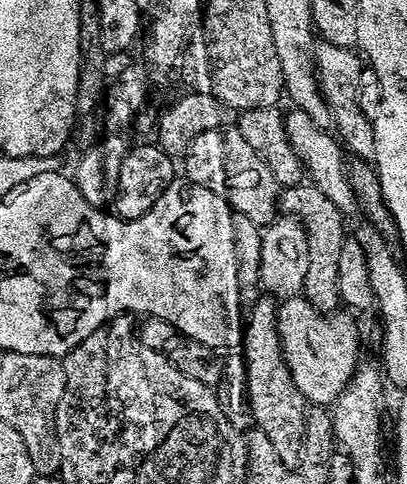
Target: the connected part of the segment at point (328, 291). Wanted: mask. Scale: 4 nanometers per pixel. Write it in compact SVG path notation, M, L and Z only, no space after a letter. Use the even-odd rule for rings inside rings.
M302 183L284 188L279 198L278 208L284 214L298 217L307 232L309 243L309 271L305 271L303 293L316 310L331 311L340 304L339 264L341 263L341 243L345 236L343 230L344 210L321 192L314 183ZM336 304L336 305L335 305ZM335 305L335 306L334 306Z

